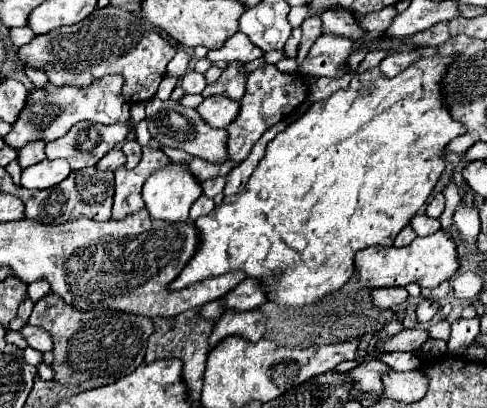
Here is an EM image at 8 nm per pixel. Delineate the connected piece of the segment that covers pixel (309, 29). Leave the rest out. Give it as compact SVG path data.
M312 16L312 18L308 18L308 20L304 20L302 22L302 40L300 40L300 44L298 44L298 51L296 60L298 64L297 72L300 71L300 64L306 58L310 46L316 42L316 38L322 34L322 20L320 20L320 16Z

